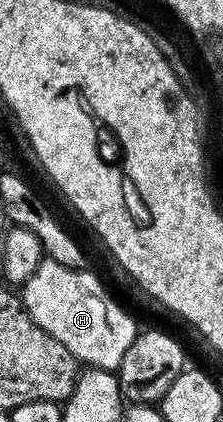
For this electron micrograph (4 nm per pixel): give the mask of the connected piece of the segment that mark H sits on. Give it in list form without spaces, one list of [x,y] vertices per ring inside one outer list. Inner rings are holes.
[[[45,257],[38,264],[34,276],[22,287],[22,301],[26,312],[58,344],[71,352],[77,363],[97,370],[119,371],[126,348],[134,344],[138,333],[136,322],[108,295],[108,290],[88,271],[71,270]]]

